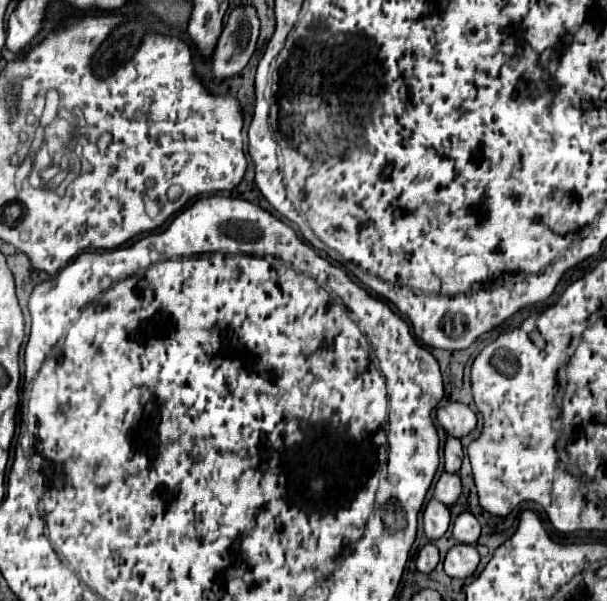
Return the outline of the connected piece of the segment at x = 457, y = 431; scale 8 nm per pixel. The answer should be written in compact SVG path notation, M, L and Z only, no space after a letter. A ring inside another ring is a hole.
M451 401L449 405L437 409L437 423L447 431L447 435L461 439L477 427L477 417L467 405Z

